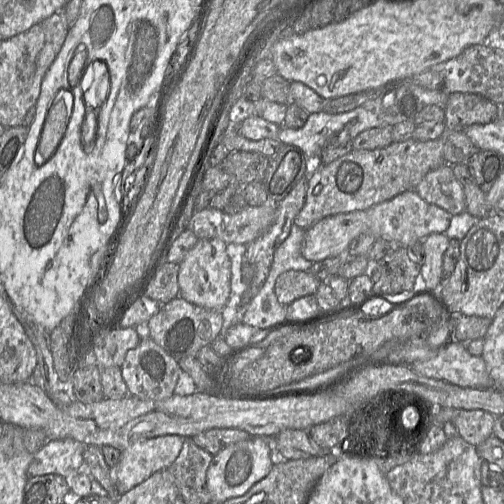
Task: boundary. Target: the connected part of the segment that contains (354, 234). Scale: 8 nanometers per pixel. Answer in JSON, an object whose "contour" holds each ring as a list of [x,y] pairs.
{"contour":[[[415,190],[403,192],[394,198],[367,210],[326,217],[305,230],[302,255],[312,263],[338,257],[348,252],[351,243],[363,234],[383,239],[395,247],[409,249],[434,233],[444,233],[450,226],[452,215],[424,201]]]}

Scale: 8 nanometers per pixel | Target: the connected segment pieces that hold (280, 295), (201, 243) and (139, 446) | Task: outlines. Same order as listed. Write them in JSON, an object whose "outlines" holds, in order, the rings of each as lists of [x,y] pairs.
{"outlines":[[[[289,270],[278,276],[275,282],[275,295],[283,306],[298,298],[314,295],[320,281],[310,272]]],[[[199,239],[179,265],[179,296],[205,309],[221,312],[231,294],[231,260],[220,239]]],[[[164,435],[137,441],[120,450],[119,462],[110,467],[111,481],[122,495],[153,473],[169,468],[178,457],[184,438]]]]}

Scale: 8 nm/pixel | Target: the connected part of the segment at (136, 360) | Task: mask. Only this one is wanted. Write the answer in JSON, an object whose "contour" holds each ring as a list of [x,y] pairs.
{"contour":[[[149,336],[129,350],[121,365],[121,373],[131,395],[143,400],[163,400],[173,396],[182,374],[178,362]]]}

